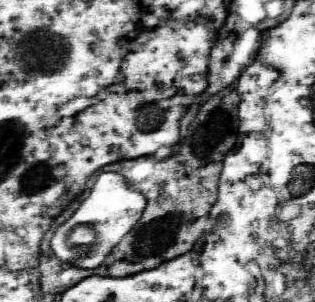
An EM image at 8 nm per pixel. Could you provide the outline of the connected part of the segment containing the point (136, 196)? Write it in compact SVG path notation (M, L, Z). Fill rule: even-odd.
M101 173L101 175L97 177L97 181L95 181L91 193L81 201L81 205L79 205L79 209L73 213L73 217L71 217L69 221L65 221L65 223L57 229L57 233L53 235L53 239L51 239L51 249L53 249L55 257L57 257L59 261L63 261L63 263L69 263L69 265L79 267L79 269L95 269L95 267L99 267L99 265L105 261L105 257L107 257L107 255L111 253L111 249L121 241L121 237L127 235L127 233L139 223L139 219L141 219L145 207L147 207L147 197L145 197L141 191L133 189L123 175L119 175L119 173ZM81 223L91 225L91 227L95 229L95 235L97 235L97 237L95 237L93 249L91 249L87 255L73 255L73 249L71 249L67 237L69 237L71 229L77 227L77 225L81 225Z

